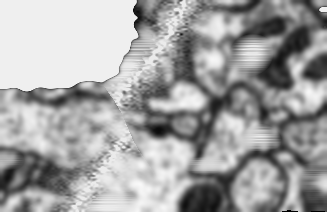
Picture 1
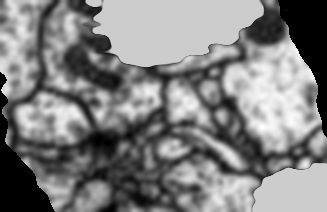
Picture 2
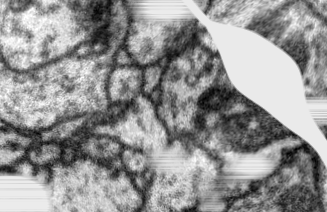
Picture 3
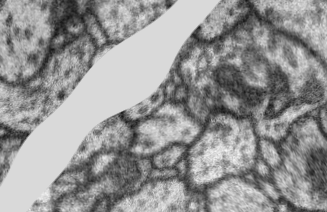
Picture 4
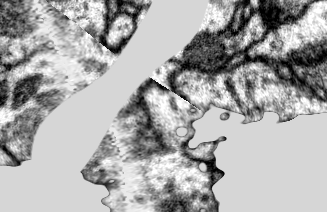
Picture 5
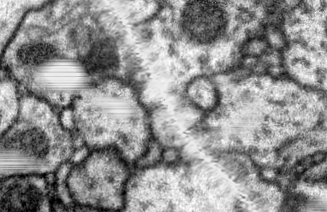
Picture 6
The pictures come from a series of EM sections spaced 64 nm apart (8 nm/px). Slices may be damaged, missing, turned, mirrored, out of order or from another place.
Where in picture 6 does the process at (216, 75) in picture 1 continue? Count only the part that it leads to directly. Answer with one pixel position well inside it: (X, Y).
(54, 50)

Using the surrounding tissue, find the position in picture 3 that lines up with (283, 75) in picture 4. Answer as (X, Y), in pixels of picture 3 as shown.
(307, 63)

